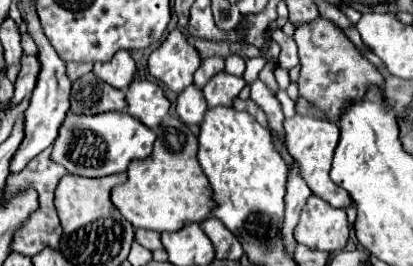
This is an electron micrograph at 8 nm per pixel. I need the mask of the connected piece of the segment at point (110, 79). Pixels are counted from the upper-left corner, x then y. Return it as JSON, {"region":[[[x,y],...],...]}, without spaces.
{"region":[[[120,49],[120,53],[116,53],[116,57],[112,57],[112,61],[96,63],[94,73],[108,85],[112,85],[116,89],[124,89],[134,79],[136,65],[134,65],[134,59],[130,57],[130,51]]]}

